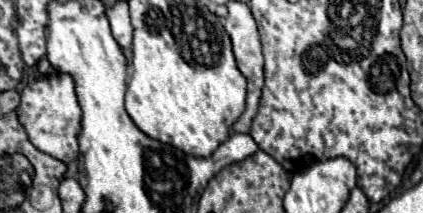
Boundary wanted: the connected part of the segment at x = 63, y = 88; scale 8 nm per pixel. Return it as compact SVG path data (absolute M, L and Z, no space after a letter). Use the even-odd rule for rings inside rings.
M49 74L45 78L39 78L31 84L27 84L21 92L21 104L17 106L17 118L21 120L21 126L25 128L31 144L69 164L77 160L79 156L79 144L77 144L77 132L81 128L81 108L75 96L73 78L67 74Z

